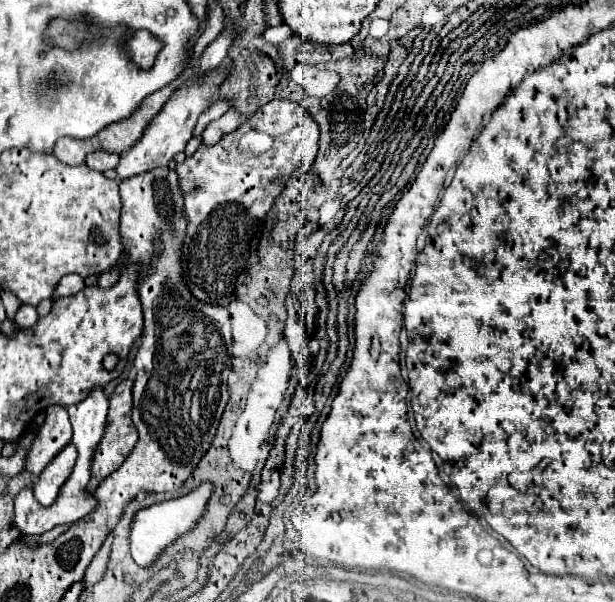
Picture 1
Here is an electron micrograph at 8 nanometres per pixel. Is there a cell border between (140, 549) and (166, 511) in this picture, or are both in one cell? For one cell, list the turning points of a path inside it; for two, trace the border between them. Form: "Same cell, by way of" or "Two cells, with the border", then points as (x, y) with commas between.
Same cell, by way of (156, 530)

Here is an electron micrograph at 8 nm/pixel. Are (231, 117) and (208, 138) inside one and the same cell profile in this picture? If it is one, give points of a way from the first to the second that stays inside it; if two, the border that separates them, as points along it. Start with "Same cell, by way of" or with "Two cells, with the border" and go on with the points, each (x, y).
Same cell, by way of (215, 128)

